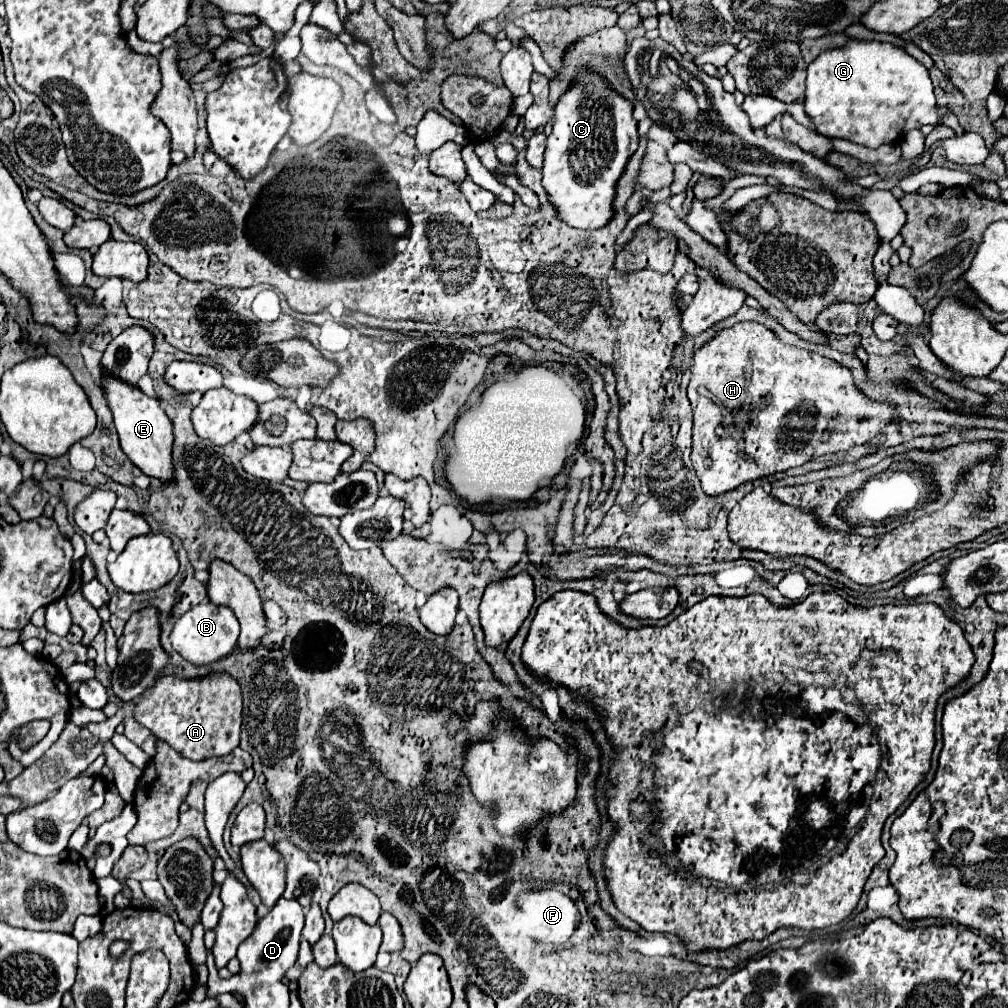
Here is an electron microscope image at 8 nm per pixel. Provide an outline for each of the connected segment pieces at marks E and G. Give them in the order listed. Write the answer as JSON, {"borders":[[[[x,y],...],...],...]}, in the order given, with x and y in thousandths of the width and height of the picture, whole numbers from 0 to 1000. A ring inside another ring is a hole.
{"borders":[[[[102,369],[102,389],[114,415],[114,425],[120,437],[120,444],[128,452],[128,456],[134,462],[138,462],[146,472],[154,472],[158,476],[170,476],[172,474],[172,458],[170,458],[172,423],[168,413],[160,405],[158,397],[146,393],[136,383],[122,381],[120,377],[114,377],[114,373],[106,373],[106,369]]],[[[840,40],[836,48],[824,48],[824,52],[814,52],[801,65],[801,93],[799,111],[809,119],[811,131],[816,135],[838,137],[862,147],[870,147],[878,141],[892,141],[896,133],[916,123],[930,123],[928,93],[922,77],[922,69],[902,56],[896,48],[870,42],[870,40]]]]}

